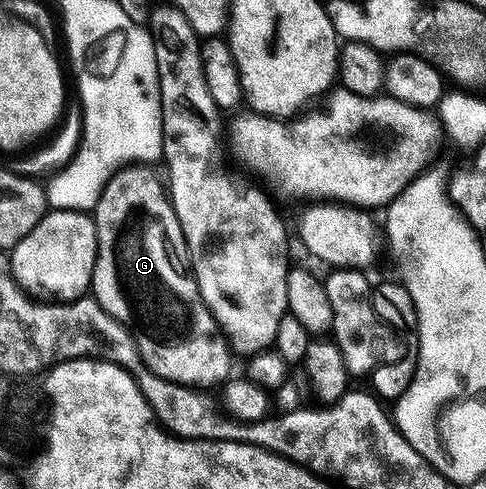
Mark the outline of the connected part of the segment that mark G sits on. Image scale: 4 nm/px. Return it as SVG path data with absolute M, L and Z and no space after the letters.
M130 166L128 168L119 169L107 182L107 186L103 190L103 194L99 198L96 208L92 209L91 215L97 224L97 257L95 258L91 295L93 299L99 302L99 306L103 306L103 310L107 310L107 314L111 314L111 318L115 318L133 335L133 341L139 350L142 362L144 362L156 376L164 380L170 380L176 384L185 384L188 388L213 390L230 379L232 372L229 371L233 368L235 356L230 349L228 340L226 340L223 333L221 333L221 328L215 322L211 310L205 305L203 298L199 294L199 286L195 282L195 278L189 267L189 251L185 245L183 230L179 226L179 218L175 214L172 202L169 201L167 188L163 183L162 177L160 180L160 178L152 172L153 170L154 169L149 166Z

